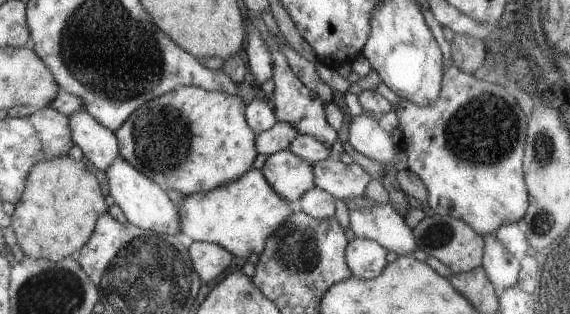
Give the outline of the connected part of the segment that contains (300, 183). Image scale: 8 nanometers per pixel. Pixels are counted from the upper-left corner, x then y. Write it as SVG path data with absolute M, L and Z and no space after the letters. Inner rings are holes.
M287 149L269 155L260 170L274 193L292 205L314 186L313 165Z

